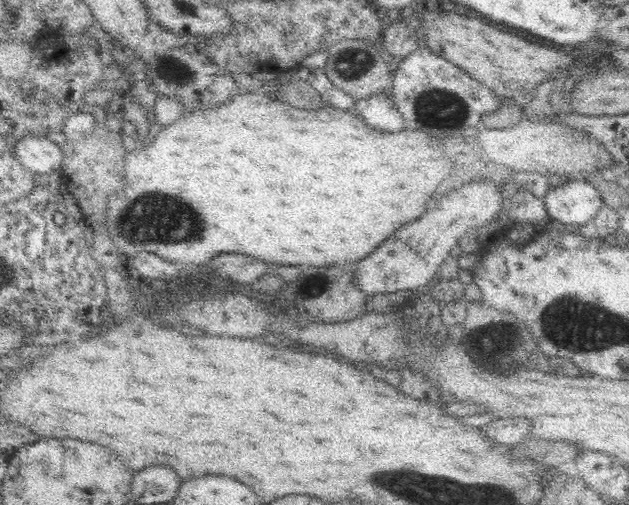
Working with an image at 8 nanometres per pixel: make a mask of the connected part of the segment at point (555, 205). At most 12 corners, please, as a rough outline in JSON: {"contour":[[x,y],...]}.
{"contour":[[587,180],[554,181],[542,199],[553,225],[583,226],[604,205]]}

